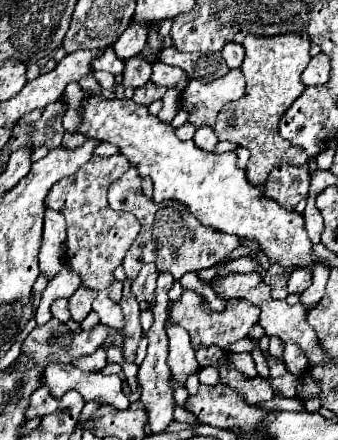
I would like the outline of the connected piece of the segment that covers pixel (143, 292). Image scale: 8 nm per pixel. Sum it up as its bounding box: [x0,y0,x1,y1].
[132,264,158,304]

